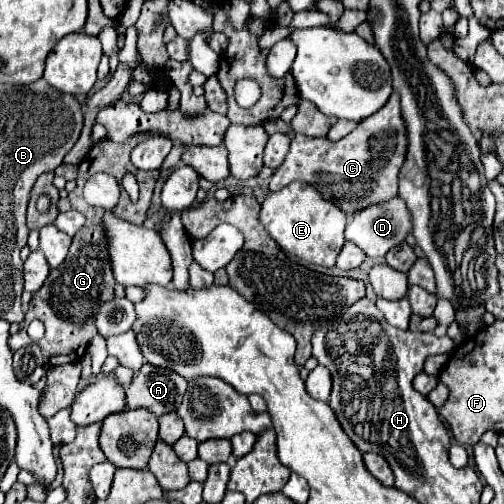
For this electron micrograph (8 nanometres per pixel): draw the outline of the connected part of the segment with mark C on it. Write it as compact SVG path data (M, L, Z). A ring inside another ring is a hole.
M393 93L383 109L379 109L373 117L361 121L357 129L353 129L337 143L329 141L327 137L313 139L305 135L295 135L291 139L291 149L285 155L285 161L269 181L269 191L279 191L291 181L301 179L313 185L327 201L335 203L345 213L353 213L367 205L389 201L397 195L397 177L405 161L405 149L405 121L401 117L399 97L397 93ZM375 169L377 179L373 179Z

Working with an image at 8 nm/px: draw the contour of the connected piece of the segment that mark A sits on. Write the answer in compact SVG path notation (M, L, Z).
M145 363L125 389L129 409L147 409L157 417L177 411L187 389L187 381L169 369Z

